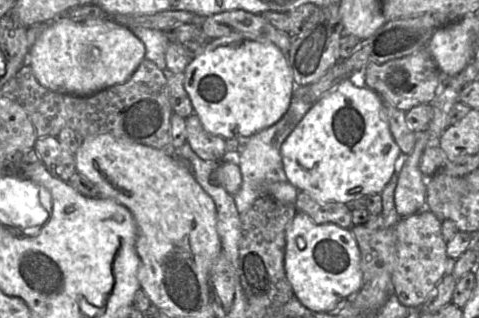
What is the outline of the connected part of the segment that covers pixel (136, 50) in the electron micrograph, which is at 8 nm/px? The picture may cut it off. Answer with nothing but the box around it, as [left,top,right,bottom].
[27,16,145,96]

